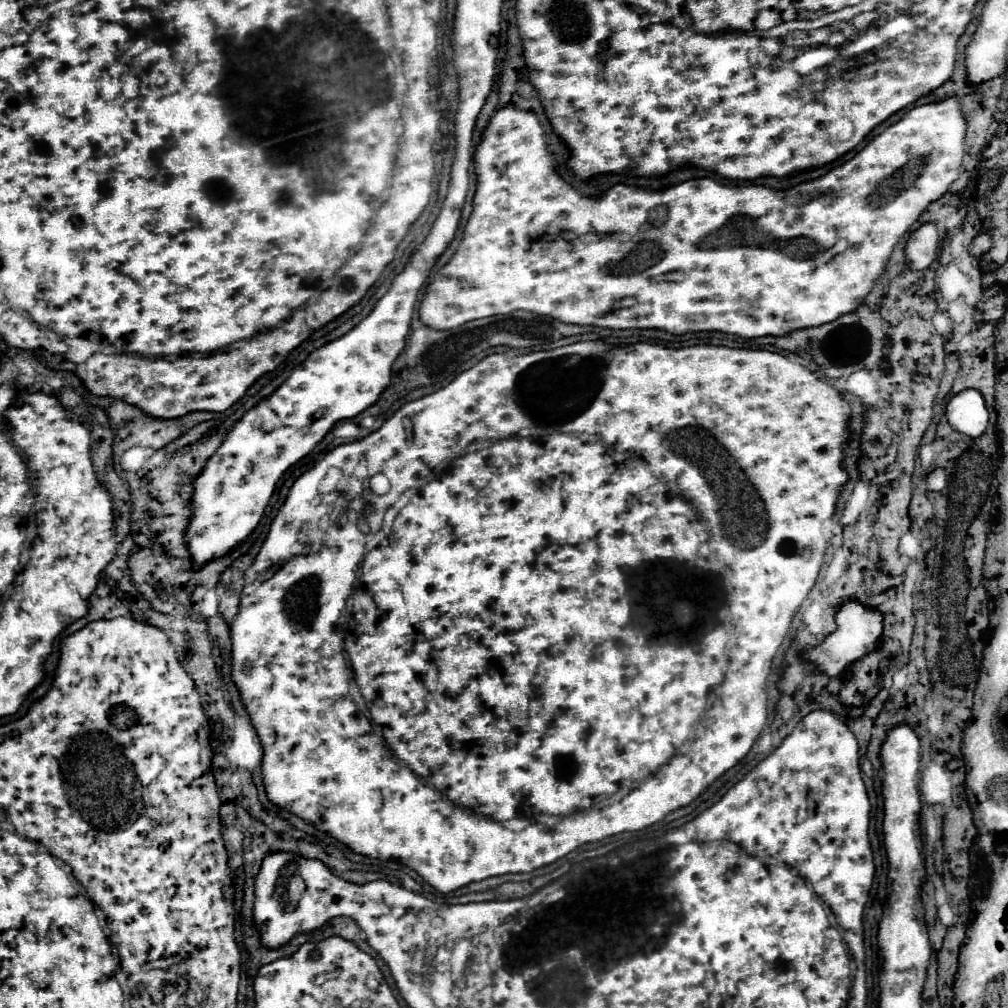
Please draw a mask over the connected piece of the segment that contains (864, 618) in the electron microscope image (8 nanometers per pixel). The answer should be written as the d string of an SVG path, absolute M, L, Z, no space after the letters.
M849 600L847 604L841 606L835 620L837 630L829 634L821 646L809 650L805 658L817 666L817 672L825 672L829 676L847 676L849 666L879 644L883 636L883 616L877 610L865 610L865 606L861 606L859 602Z

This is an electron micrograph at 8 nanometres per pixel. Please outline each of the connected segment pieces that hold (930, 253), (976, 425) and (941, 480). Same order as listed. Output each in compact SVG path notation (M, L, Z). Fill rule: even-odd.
M933 222L919 226L907 240L905 256L911 270L925 270L935 258L939 248L939 232Z
M963 390L955 394L947 402L945 412L948 423L955 431L973 439L987 430L989 412L983 396L977 390Z
M935 468L925 476L925 488L931 492L943 490L947 484L947 472L943 468Z

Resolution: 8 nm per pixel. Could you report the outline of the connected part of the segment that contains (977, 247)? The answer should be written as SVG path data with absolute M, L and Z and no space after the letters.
M977 234L973 238L973 242L971 242L971 250L969 252L971 252L973 258L981 258L983 254L987 254L991 250L991 246L993 246L991 234Z

